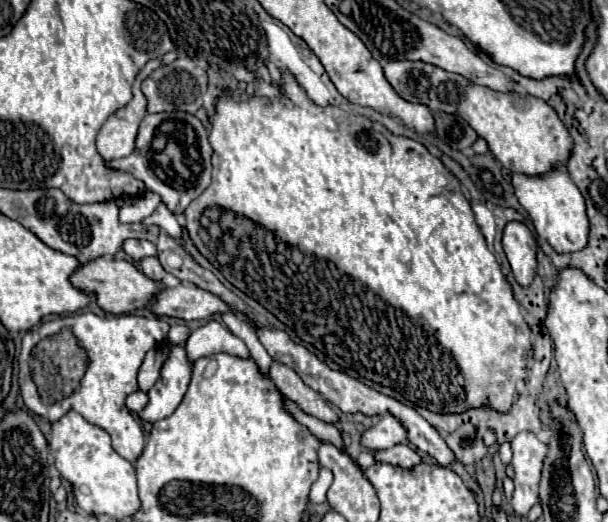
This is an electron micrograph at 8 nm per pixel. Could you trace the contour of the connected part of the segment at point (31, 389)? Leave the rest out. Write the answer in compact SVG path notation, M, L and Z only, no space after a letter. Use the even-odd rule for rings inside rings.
M83 312L83 314L75 314L75 316L65 316L65 318L55 318L49 322L43 322L39 326L35 326L33 330L29 330L23 336L23 346L21 346L21 354L19 354L19 388L21 388L21 396L25 406L29 408L29 412L47 418L51 424L59 418L63 418L69 410L79 412L83 418L87 418L91 424L101 426L113 440L113 448L119 456L123 456L129 462L135 462L145 446L145 438L143 438L143 430L141 424L133 418L133 414L127 410L125 406L125 398L139 390L137 388L137 370L143 362L143 356L149 348L153 348L157 344L157 340L165 340L169 332L169 324L157 316L145 318L145 316L134 316L131 314L97 316L93 312ZM69 326L73 330L73 334L79 338L81 346L87 350L91 364L87 368L87 380L81 382L81 388L69 396L67 400L61 400L57 404L45 406L37 394L37 388L31 380L31 372L29 372L29 354L33 350L33 346L45 338L45 336L53 336L57 334L61 328Z

